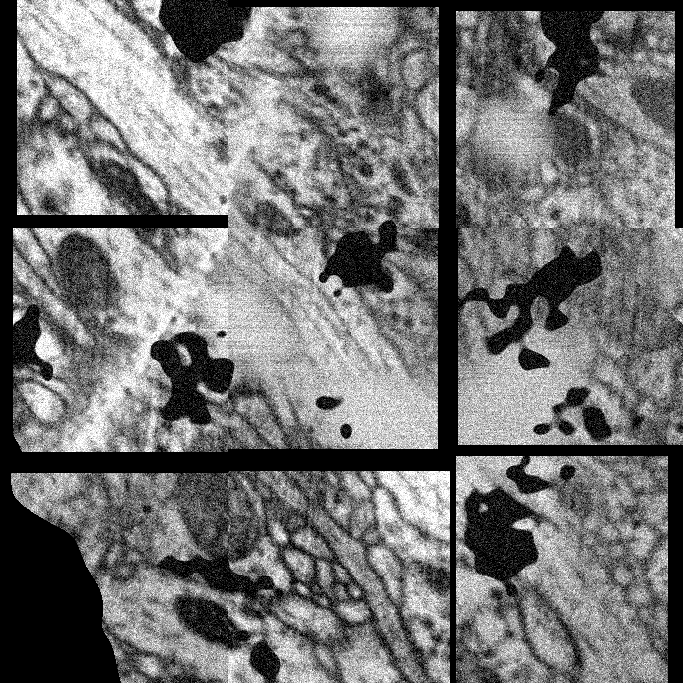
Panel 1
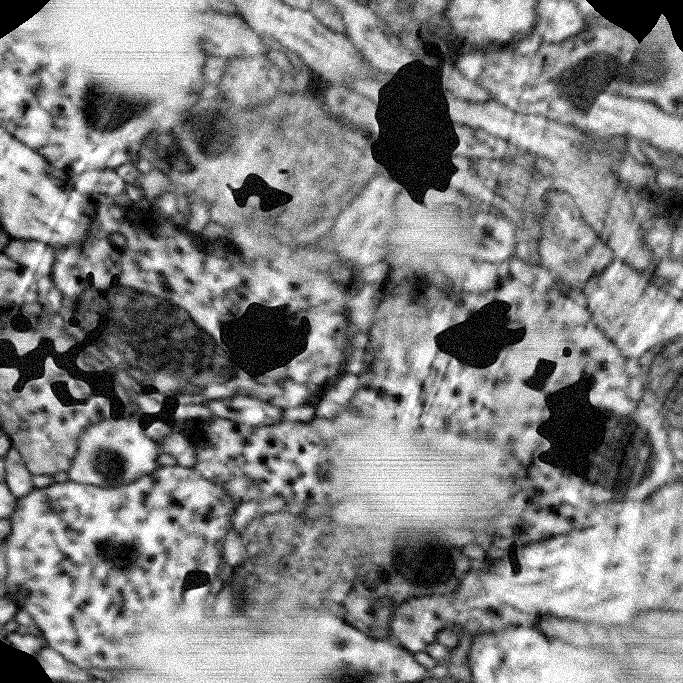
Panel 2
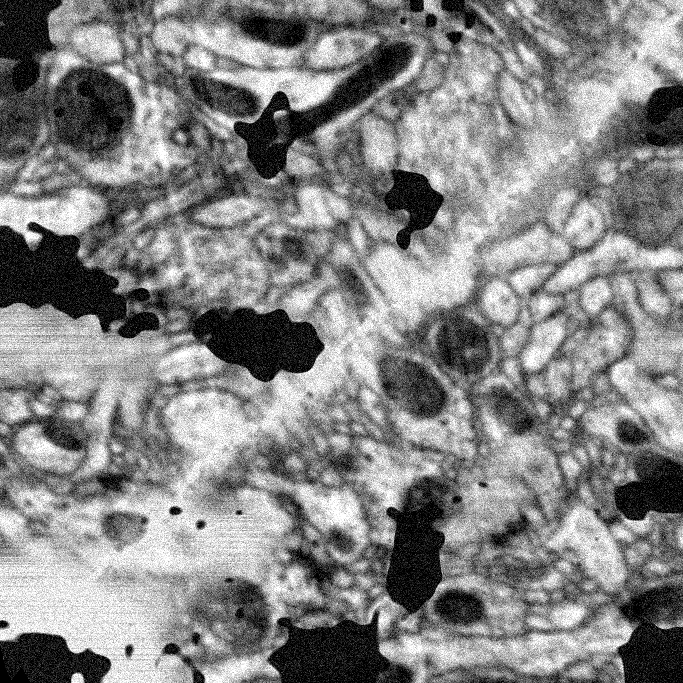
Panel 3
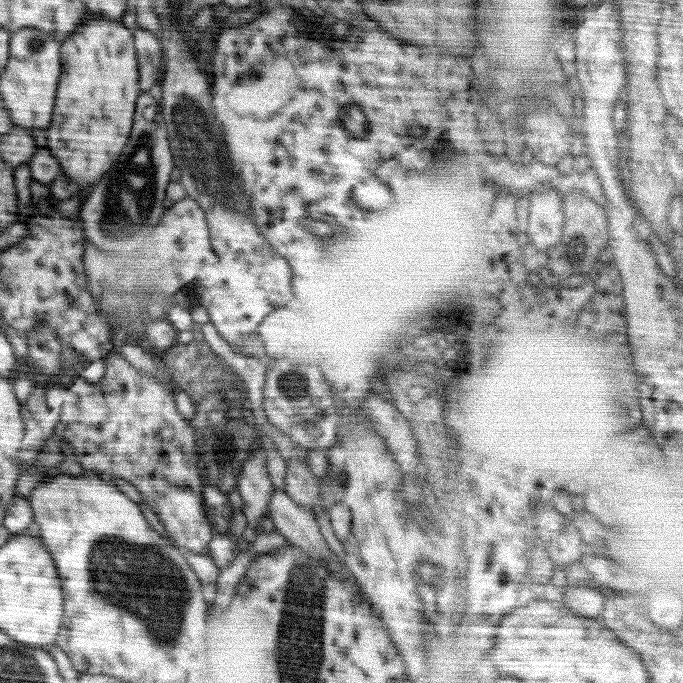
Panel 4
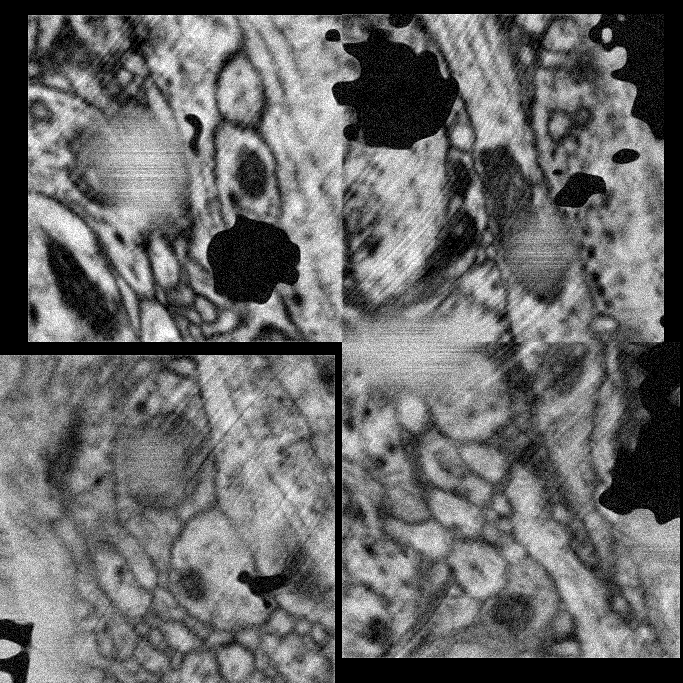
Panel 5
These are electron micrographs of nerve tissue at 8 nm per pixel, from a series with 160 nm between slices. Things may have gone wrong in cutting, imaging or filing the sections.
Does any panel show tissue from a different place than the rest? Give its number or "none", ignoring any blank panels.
3

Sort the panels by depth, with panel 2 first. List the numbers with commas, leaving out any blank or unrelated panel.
2, 4, 5, 1

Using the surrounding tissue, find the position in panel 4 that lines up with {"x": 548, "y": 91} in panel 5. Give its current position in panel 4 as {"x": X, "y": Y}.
{"x": 243, "y": 44}

